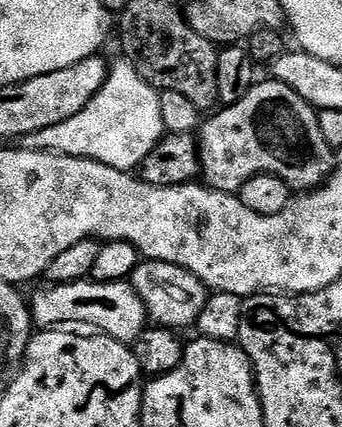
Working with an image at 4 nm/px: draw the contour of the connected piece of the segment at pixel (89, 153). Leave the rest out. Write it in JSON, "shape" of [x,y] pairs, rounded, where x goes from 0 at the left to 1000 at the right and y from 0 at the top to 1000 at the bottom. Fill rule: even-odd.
{"shape":[[[316,190],[313,199],[301,204],[301,213],[246,258],[225,262],[225,272],[213,272],[178,290],[155,290],[155,300],[132,300],[105,314],[73,316],[61,328],[64,349],[211,361],[228,370],[266,370],[275,379],[292,379],[319,393],[374,403],[404,400],[418,386],[424,365],[436,365],[436,356],[447,356],[447,347],[459,347],[459,337],[480,323],[482,307],[471,281],[468,213],[424,190],[392,190]]]}

